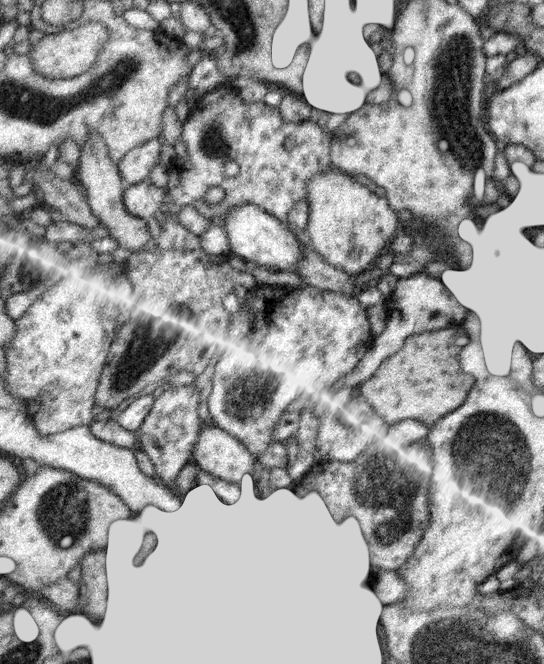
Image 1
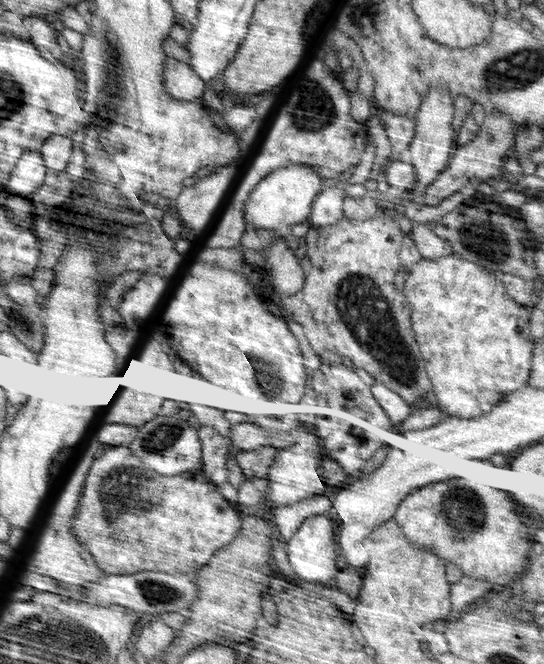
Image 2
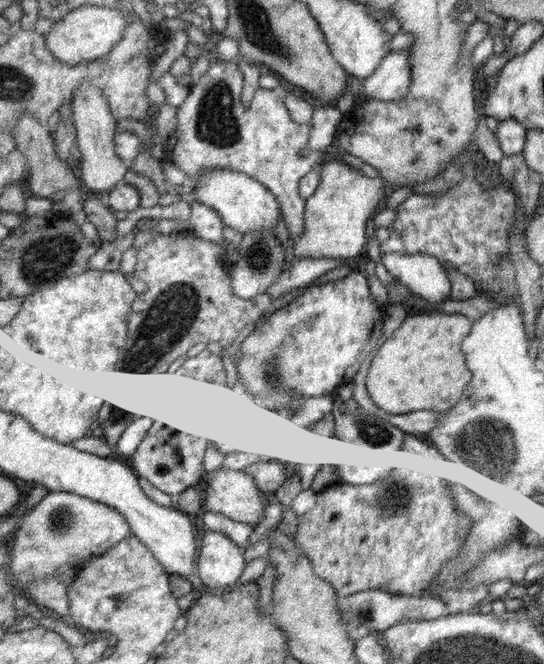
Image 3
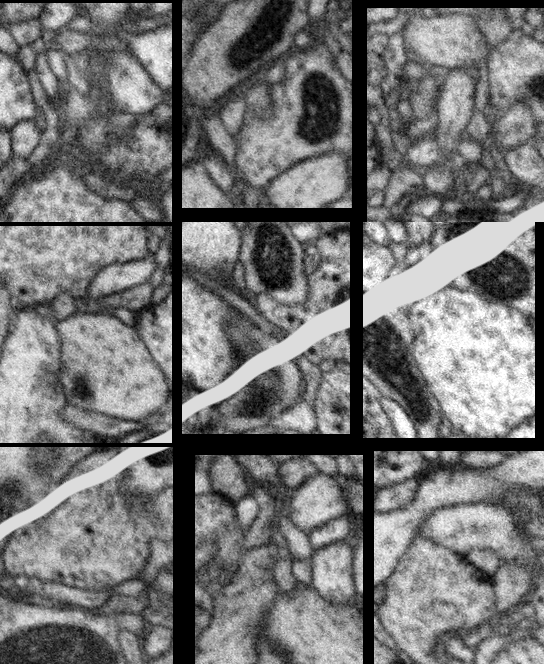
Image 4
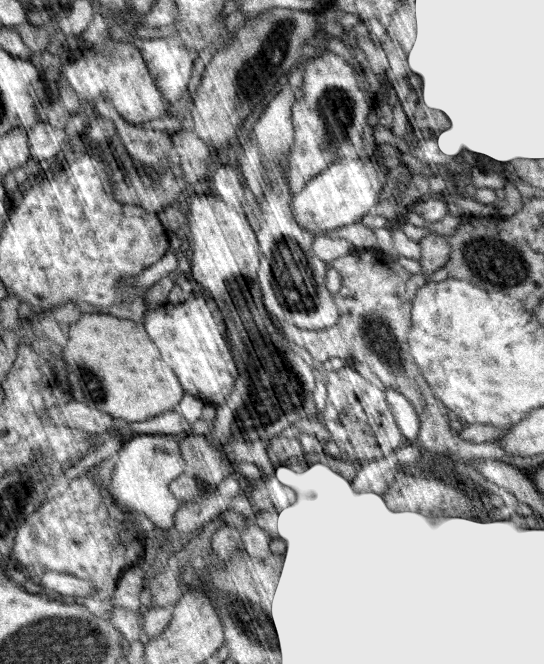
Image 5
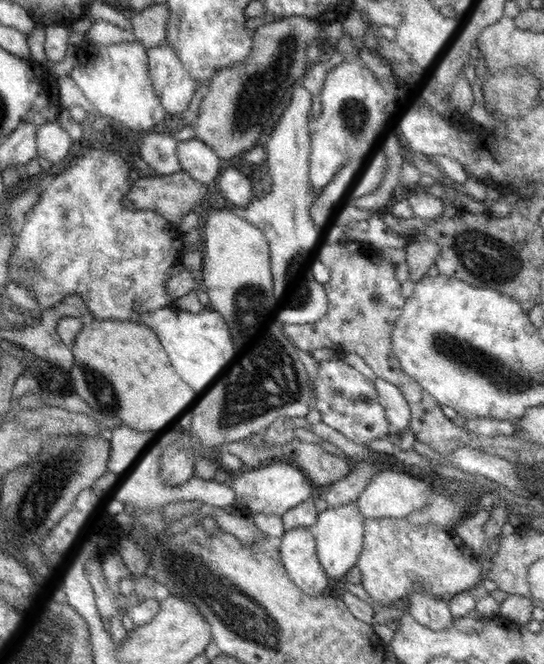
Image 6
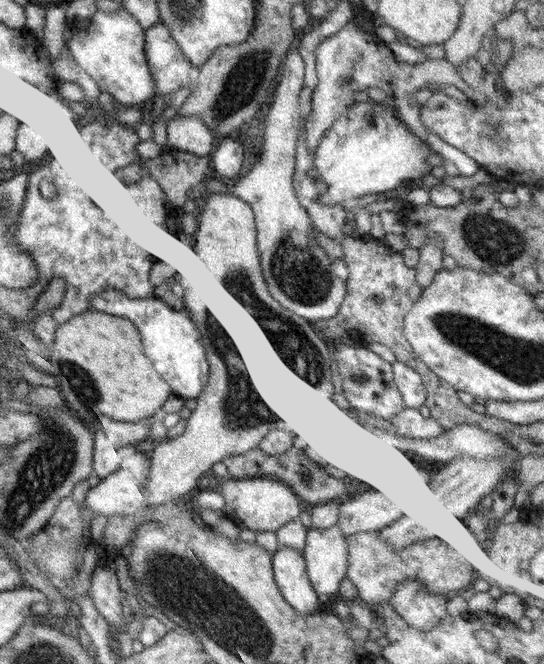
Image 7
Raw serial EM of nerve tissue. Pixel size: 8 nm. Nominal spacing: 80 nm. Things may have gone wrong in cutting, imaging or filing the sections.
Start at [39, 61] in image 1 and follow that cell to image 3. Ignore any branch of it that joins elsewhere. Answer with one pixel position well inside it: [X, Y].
[88, 33]

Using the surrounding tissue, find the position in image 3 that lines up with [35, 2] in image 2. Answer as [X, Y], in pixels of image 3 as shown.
[527, 11]

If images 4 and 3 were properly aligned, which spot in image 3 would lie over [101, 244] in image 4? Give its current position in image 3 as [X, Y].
[431, 236]

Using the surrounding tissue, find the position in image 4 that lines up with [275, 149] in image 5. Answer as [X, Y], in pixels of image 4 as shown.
[260, 130]

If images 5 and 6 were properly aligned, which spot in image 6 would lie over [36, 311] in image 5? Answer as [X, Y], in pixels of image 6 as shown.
[45, 317]

